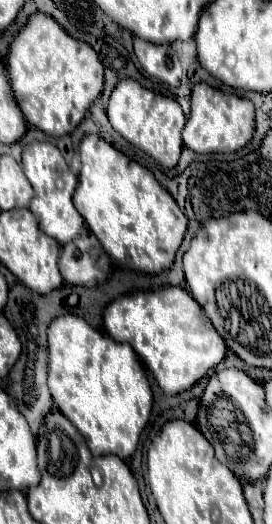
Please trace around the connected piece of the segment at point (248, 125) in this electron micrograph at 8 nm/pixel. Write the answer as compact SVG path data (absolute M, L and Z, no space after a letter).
M204 82L192 88L192 112L182 130L182 142L186 148L210 154L210 152L236 152L252 142L254 134L254 104L234 94L224 94Z

